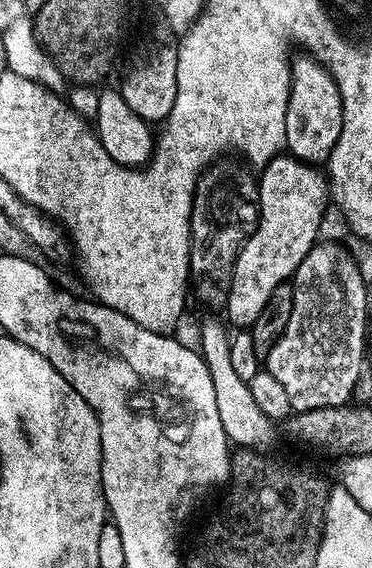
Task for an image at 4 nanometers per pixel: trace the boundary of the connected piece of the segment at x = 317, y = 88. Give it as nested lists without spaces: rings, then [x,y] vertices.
[[[310,55],[296,56],[291,63],[291,90],[289,91],[289,107],[285,111],[285,149],[290,156],[303,161],[306,165],[326,166],[333,155],[333,147],[337,147],[337,139],[341,139],[343,126],[343,96],[337,83],[331,78],[331,72]]]

